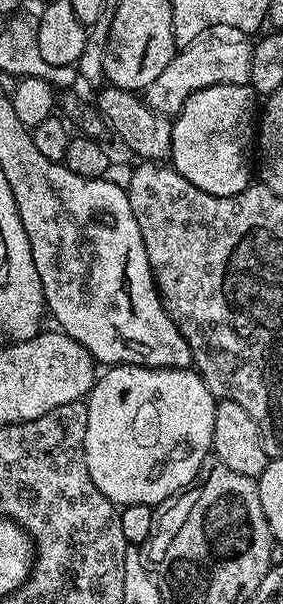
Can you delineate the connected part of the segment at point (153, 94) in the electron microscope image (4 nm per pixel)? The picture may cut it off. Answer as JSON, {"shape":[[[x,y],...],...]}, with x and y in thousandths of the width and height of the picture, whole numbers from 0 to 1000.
{"shape":[[[753,41],[724,48],[668,78],[622,83],[618,93],[583,108],[583,116],[555,126],[555,134],[527,141],[512,152],[512,169],[548,184],[615,194],[682,154],[770,137],[883,139],[894,71],[876,53],[823,41]]]}

